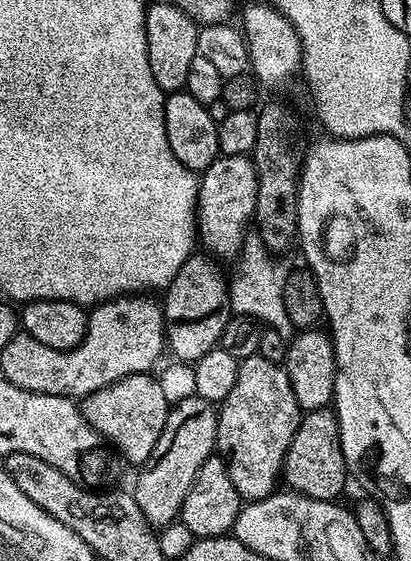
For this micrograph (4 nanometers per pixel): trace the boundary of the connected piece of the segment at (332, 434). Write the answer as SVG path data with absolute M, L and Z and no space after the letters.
M331 409L309 410L300 419L290 448L284 457L282 482L291 493L304 494L314 500L331 502L339 499L344 490L344 478L349 477L348 466L340 447L340 425Z

